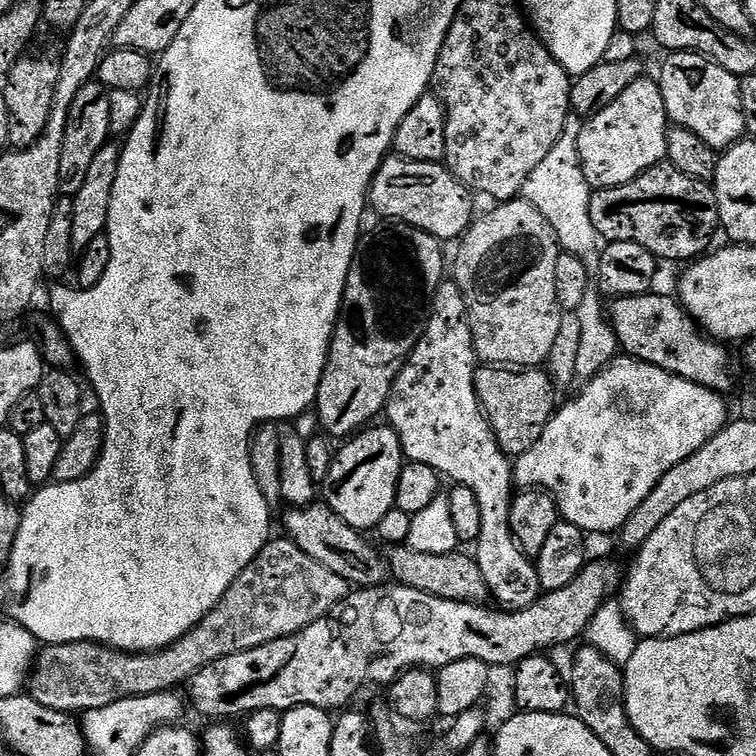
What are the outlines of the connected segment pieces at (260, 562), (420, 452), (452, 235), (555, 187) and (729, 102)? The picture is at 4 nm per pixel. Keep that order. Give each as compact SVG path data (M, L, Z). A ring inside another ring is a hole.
M269 539L264 549L254 558L254 562L250 562L250 566L246 566L246 570L242 570L242 574L234 578L230 590L226 590L218 606L214 606L214 610L210 610L210 614L206 614L206 618L178 642L160 648L157 652L137 653L110 648L106 644L95 644L92 640L45 647L37 655L30 673L30 694L38 702L42 702L42 706L50 706L50 710L83 714L90 708L110 706L110 702L122 698L171 692L179 689L179 684L187 685L192 677L198 674L198 670L210 666L210 662L218 662L218 658L254 650L254 646L266 646L266 642L298 634L306 630L306 626L318 622L318 618L331 616L333 610L344 603L350 591L350 584L322 562L315 561L292 539L276 539Z
M454 282L441 283L440 289L436 291L436 303L432 310L432 317L428 320L424 336L416 343L416 349L410 354L410 358L404 364L404 369L400 372L400 377L396 380L396 389L392 392L392 398L388 401L388 407L386 409L386 417L388 416L387 423L399 433L400 440L403 442L405 457L407 457L411 463L430 466L435 472L443 474L447 479L449 476L449 478L456 483L456 486L464 490L470 490L472 495L476 497L476 501L480 506L480 538L475 541L474 544L474 548L476 548L476 552L474 551L474 559L476 559L478 566L482 570L482 576L486 578L491 599L495 601L497 605L503 606L508 610L528 608L542 594L540 579L538 578L538 570L536 569L535 563L530 559L530 556L528 560L527 554L529 555L529 553L522 547L517 533L514 531L512 522L514 464L498 435L497 429L494 427L494 424L488 421L488 416L484 413L483 406L480 405L480 396L476 393L476 364L478 365L478 357L476 355L476 347L472 341L472 325L468 323L468 307L464 301L464 291Z
M389 154L380 163L368 192L371 211L385 216L385 221L409 224L441 242L459 241L472 225L474 193L443 163L414 162L404 156Z
M570 122L564 128L562 138L555 143L554 149L550 150L538 169L525 182L522 196L550 222L559 238L561 249L567 255L579 257L586 266L589 277L596 278L601 270L602 240L590 218L592 189L585 178L578 154L580 130L581 125L576 122Z
M673 52L665 57L658 83L669 121L686 130L694 130L702 142L717 150L731 148L745 139L744 107L740 101L741 77L730 74L730 70L699 52Z

